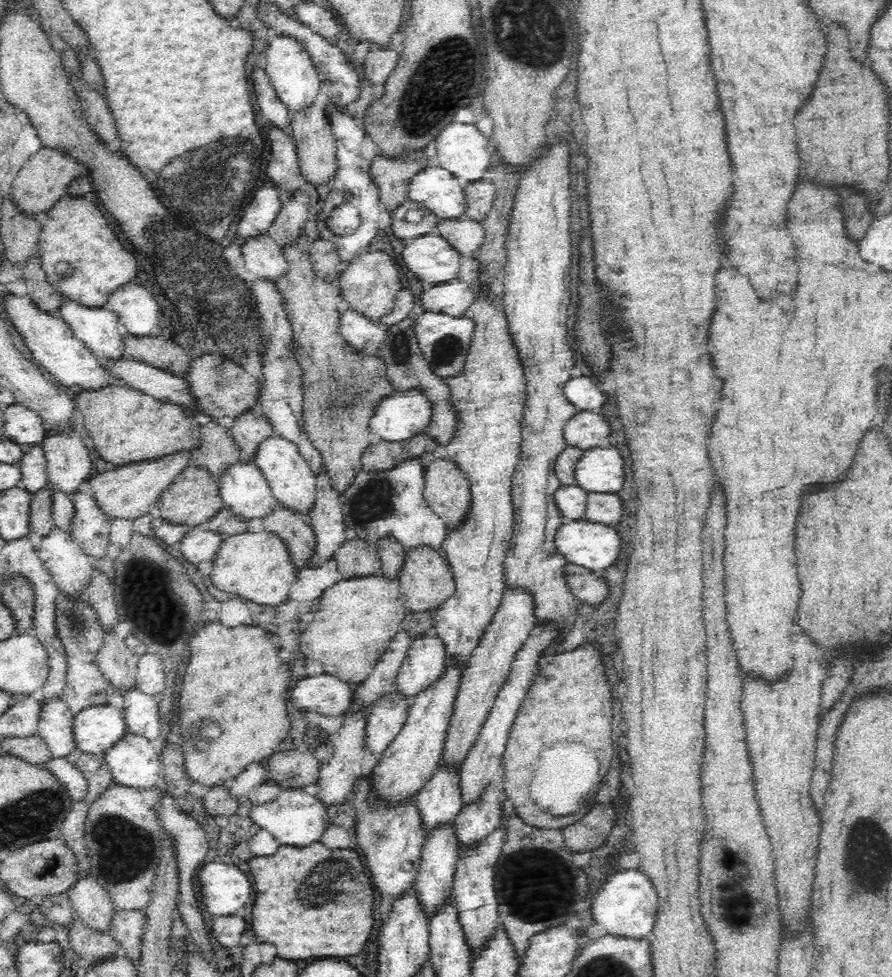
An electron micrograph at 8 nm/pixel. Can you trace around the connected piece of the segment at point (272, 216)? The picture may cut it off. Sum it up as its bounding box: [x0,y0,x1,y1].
[231,180,282,250]

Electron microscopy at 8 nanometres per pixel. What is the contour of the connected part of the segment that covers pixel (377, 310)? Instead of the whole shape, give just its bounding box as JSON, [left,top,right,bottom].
[340,251,404,320]

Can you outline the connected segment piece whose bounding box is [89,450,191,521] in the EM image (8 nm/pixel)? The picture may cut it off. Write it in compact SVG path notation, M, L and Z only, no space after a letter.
M180 450L170 456L162 456L158 460L146 460L138 464L124 464L118 467L109 467L106 472L97 474L89 480L94 490L94 498L108 518L134 520L143 517L150 510L152 504L157 503L162 493L174 484L184 470L191 465L191 451Z

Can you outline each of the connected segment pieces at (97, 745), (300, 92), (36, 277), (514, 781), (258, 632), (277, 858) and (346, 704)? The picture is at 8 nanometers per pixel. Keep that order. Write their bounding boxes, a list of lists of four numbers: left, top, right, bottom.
[[74,705,128,755],[262,34,321,111],[22,254,63,314],[502,640,616,853],[177,621,291,816],[248,842,376,958],[288,674,353,716]]

